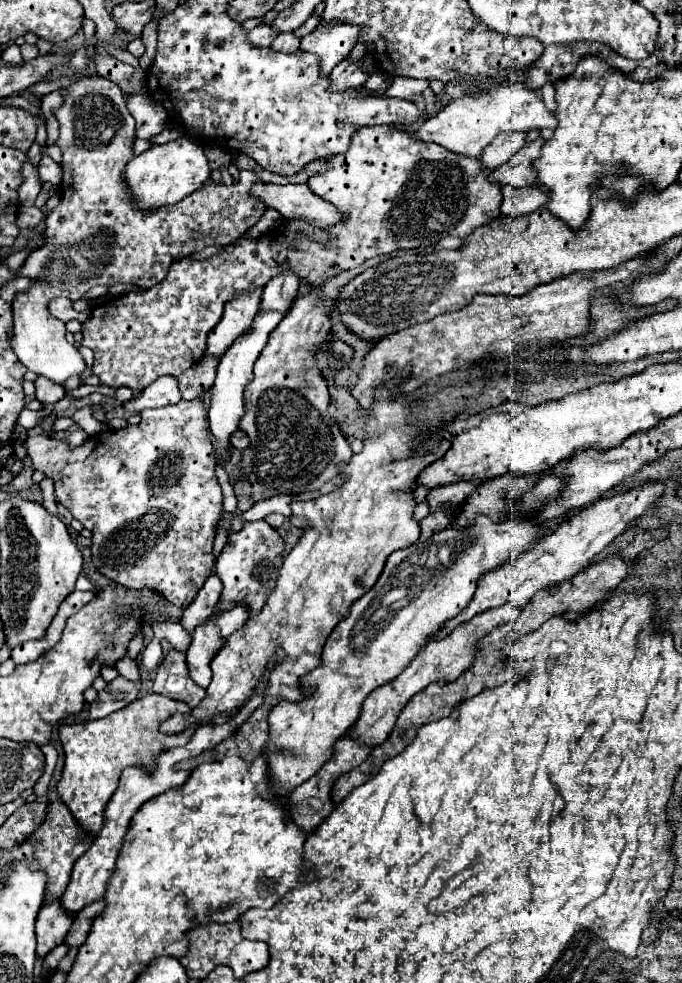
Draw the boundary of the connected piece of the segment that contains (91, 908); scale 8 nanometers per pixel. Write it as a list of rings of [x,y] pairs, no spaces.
[[[100,899],[100,901],[96,901],[96,903],[86,905],[86,907],[74,917],[72,927],[70,927],[70,931],[68,931],[66,939],[64,939],[64,943],[66,943],[70,949],[72,949],[72,947],[80,947],[80,945],[86,941],[88,931],[90,931],[90,927],[92,927],[92,921],[94,921],[96,913],[100,913],[102,909],[104,909],[104,901]]]

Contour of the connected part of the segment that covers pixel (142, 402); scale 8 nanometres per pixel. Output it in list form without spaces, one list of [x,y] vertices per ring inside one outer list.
[[[164,375],[164,377],[156,379],[154,383],[150,383],[146,389],[142,389],[138,397],[128,401],[124,405],[124,411],[140,413],[142,409],[158,409],[158,407],[174,405],[180,399],[182,397],[180,397],[180,389],[178,389],[178,379]]]

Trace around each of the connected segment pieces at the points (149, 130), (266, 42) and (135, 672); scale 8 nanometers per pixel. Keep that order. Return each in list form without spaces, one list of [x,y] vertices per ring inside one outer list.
[[[130,95],[126,97],[126,107],[136,119],[136,137],[140,139],[152,139],[168,123],[168,113],[150,95]]]
[[[262,23],[262,25],[258,25],[256,29],[250,31],[250,41],[254,45],[258,45],[258,47],[270,47],[276,37],[278,37],[276,29],[272,25],[268,25],[268,23]]]
[[[124,655],[122,659],[118,659],[120,663],[116,663],[116,669],[120,675],[128,677],[128,679],[138,679],[140,677],[140,669],[138,669],[138,661],[130,659],[128,655]]]

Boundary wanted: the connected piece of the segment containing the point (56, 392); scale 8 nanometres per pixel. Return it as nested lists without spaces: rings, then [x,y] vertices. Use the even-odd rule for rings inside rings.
[[[38,377],[36,379],[36,399],[42,405],[54,405],[64,397],[64,387],[50,381],[48,377]]]

